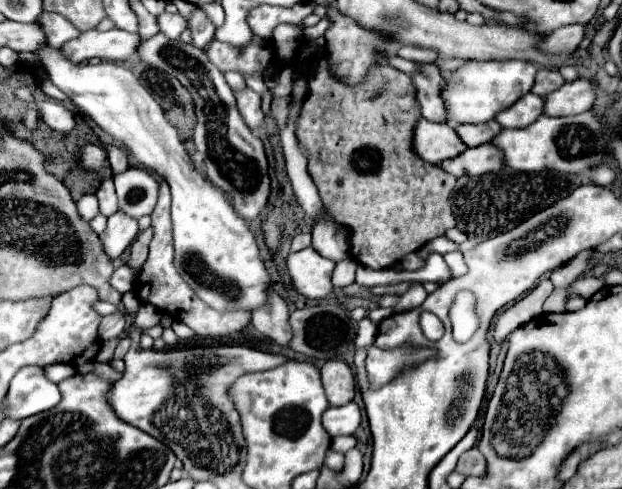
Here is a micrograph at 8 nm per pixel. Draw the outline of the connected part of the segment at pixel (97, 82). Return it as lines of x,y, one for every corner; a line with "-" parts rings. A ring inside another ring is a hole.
50,45
46,47
46,53
38,53
38,57
50,81
106,135
110,135
114,145
126,149
136,165
154,171
170,185
176,247
174,265
196,295
218,311
252,311
262,305
266,301
270,275
258,257
254,233
248,223
234,213
230,197
220,189
214,189
214,185
194,169
184,145
180,143
178,131
168,123
162,107
138,77
120,63
74,65

